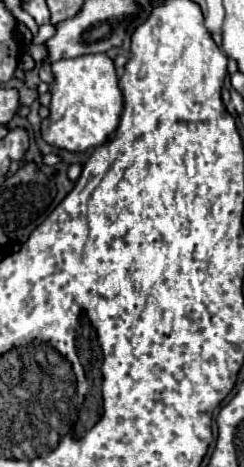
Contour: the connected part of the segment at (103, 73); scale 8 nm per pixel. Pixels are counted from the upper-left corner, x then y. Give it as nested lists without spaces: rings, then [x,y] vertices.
[[[107,54],[79,56],[73,60],[53,62],[51,70],[51,114],[49,120],[43,120],[41,126],[45,142],[73,152],[85,152],[107,142],[117,128],[123,110],[123,96],[113,60]]]

